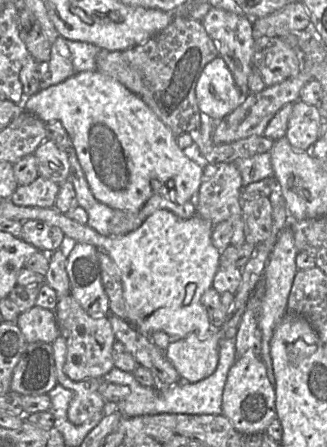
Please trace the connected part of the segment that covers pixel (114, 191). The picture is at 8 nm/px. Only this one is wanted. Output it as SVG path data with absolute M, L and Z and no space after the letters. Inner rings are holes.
M97 70L78 73L57 85L39 90L27 99L23 111L44 123L58 121L62 124L93 196L113 209L135 213L154 194L182 204L190 201L200 188L203 163L178 147L176 136L139 96Z

